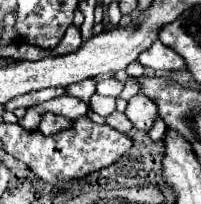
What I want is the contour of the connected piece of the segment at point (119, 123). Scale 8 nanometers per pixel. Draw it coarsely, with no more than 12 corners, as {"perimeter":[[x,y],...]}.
{"perimeter":[[110,113],[106,117],[110,127],[130,133],[134,125],[124,113]]}

